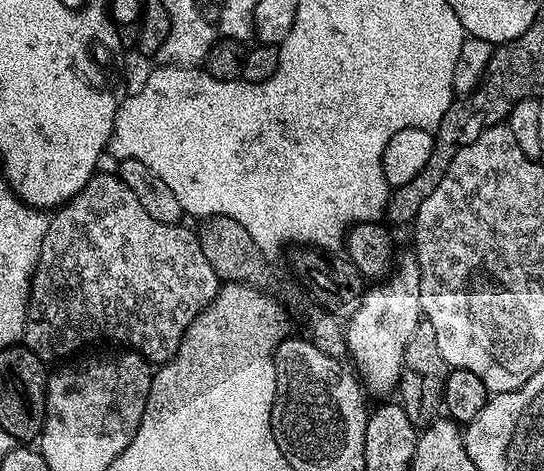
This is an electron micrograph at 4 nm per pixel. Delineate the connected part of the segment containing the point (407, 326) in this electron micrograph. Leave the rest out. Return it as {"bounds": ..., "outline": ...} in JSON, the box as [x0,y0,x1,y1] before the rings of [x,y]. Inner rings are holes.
{"bounds":[345,250,424,398],"outline":[[[407,250],[407,253],[405,253],[403,257],[402,256],[403,253],[398,257],[397,263],[394,265],[393,271],[390,273],[390,275],[378,282],[372,283],[370,287],[368,287],[366,291],[364,291],[363,297],[359,299],[357,310],[346,321],[345,324],[347,351],[349,353],[350,363],[353,365],[354,371],[359,377],[365,389],[366,395],[371,398],[374,398],[374,396],[383,396],[379,398],[387,398],[390,397],[387,396],[390,394],[390,392],[392,395],[392,393],[394,393],[396,389],[398,389],[401,366],[405,362],[405,346],[409,346],[409,337],[413,335],[413,330],[417,330],[417,326],[419,325],[420,320],[424,319],[423,307],[421,306],[421,298],[419,297],[419,295],[421,294],[421,270],[419,269],[419,263],[417,262],[414,251]]]}

